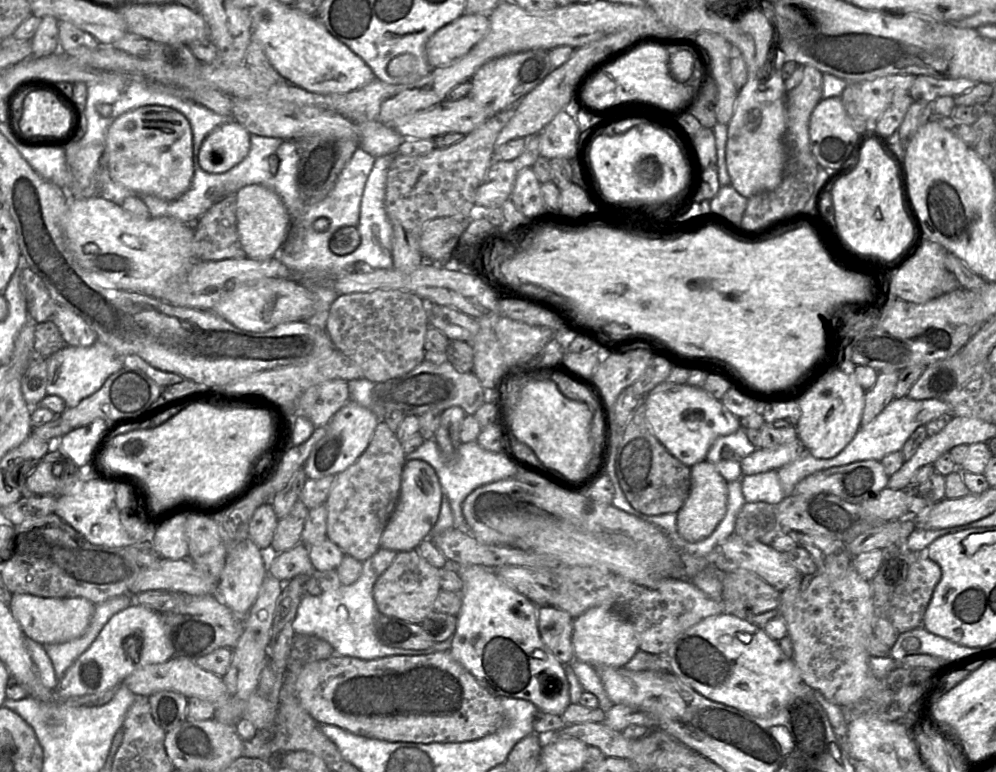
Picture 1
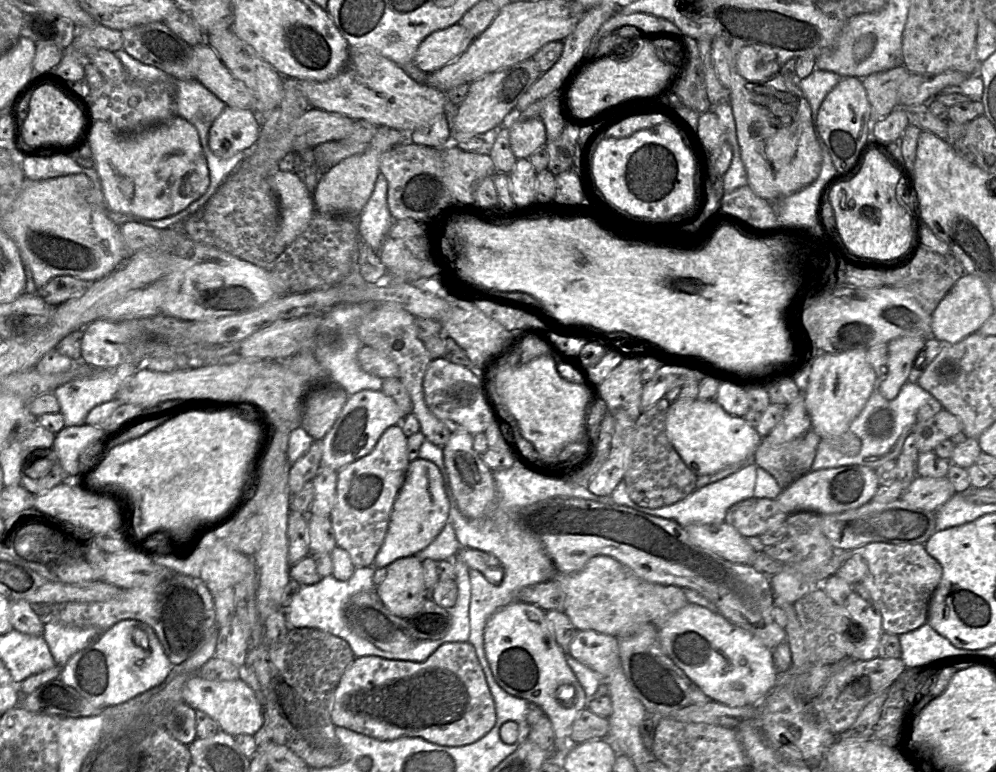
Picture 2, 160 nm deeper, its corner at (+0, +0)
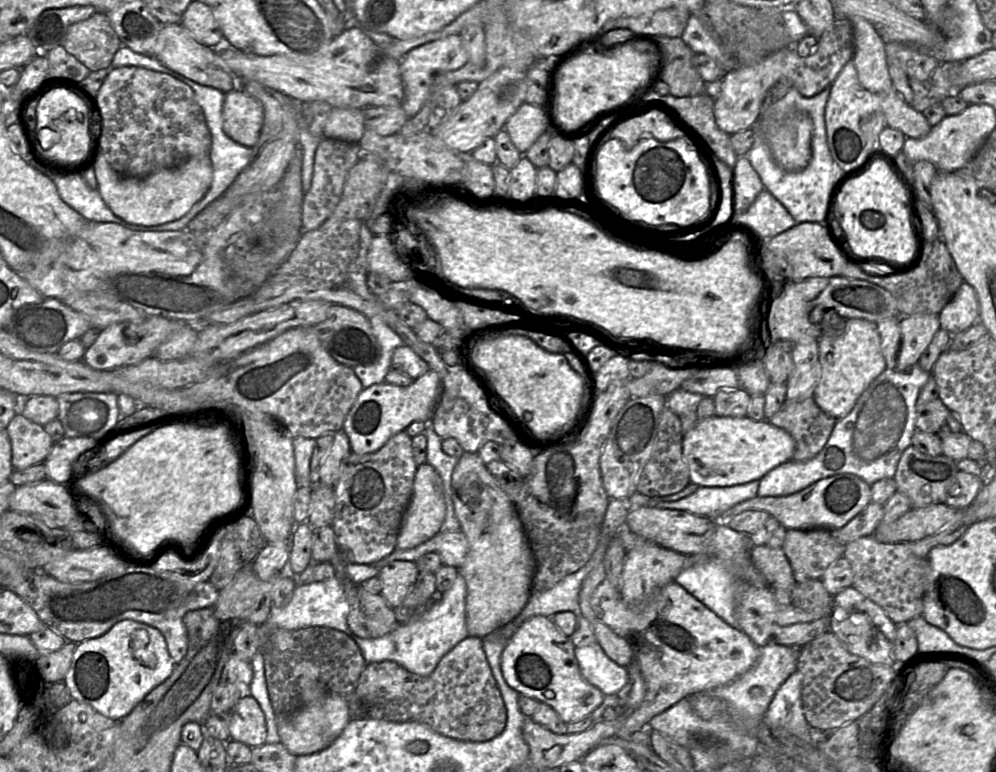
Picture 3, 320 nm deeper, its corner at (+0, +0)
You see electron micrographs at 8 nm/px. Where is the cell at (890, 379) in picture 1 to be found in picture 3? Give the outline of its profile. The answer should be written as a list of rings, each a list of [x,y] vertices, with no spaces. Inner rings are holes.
[[[939,314],[900,315],[901,344],[895,369],[905,371],[918,363],[941,328]]]

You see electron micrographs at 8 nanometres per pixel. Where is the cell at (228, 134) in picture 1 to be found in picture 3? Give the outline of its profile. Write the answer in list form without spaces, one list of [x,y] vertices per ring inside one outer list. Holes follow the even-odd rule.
[[[239,88],[225,94],[222,125],[233,141],[252,148],[258,141],[263,122],[263,107],[256,98]]]

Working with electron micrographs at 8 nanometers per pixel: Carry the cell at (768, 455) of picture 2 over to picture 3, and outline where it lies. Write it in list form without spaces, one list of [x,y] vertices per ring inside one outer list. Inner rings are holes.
[[[814,397],[790,402],[769,419],[770,423],[787,431],[795,441],[794,461],[815,457],[826,445],[837,419],[826,414]]]

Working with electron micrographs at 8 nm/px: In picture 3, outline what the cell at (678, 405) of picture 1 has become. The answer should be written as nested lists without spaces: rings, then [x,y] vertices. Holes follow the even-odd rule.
[[[714,415],[698,421],[694,428],[684,433],[682,450],[689,468],[691,483],[701,487],[733,486],[760,480],[773,468],[792,460],[795,441],[787,431],[771,424],[769,420],[756,421],[748,416],[722,417]]]

